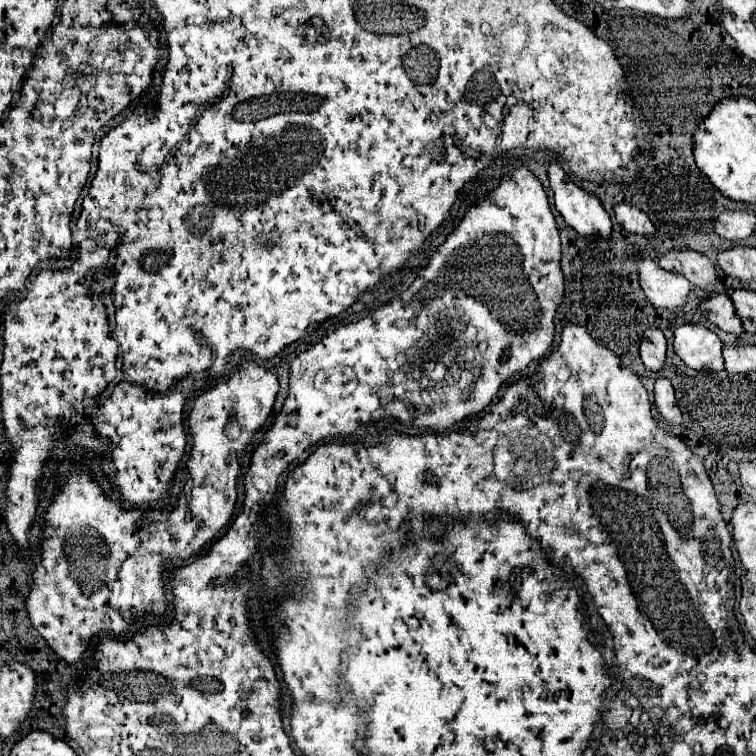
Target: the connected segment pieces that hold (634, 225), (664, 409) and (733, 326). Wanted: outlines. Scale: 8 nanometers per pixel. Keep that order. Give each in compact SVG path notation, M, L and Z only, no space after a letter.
M615 204L613 210L615 210L615 220L623 226L623 230L641 234L641 236L651 236L655 232L653 222L639 208L629 206L629 204Z
M659 378L655 382L655 406L669 424L681 424L681 410L675 402L675 392L667 378Z
M713 294L713 296L707 296L699 302L699 310L701 314L717 324L721 330L725 332L733 332L737 336L743 334L743 328L741 328L741 320L737 318L735 314L735 308L731 304L731 298L727 294Z

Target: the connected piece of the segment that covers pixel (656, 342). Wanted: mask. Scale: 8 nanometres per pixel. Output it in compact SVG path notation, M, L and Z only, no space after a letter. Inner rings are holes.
M659 328L645 330L645 336L639 346L639 354L641 354L645 368L649 368L653 372L663 368L663 364L665 364L665 336Z

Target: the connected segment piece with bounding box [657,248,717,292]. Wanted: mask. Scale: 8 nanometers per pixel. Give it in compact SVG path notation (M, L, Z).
M669 250L667 254L663 254L657 264L665 270L671 270L675 274L685 276L693 286L701 288L701 290L711 290L713 282L717 280L717 272L713 262L705 256L699 254L695 250Z

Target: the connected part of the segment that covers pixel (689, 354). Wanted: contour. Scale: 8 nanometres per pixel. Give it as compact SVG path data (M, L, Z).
M683 324L675 330L675 354L693 370L723 370L719 336L703 324Z

